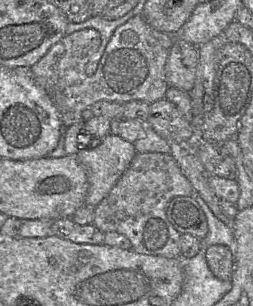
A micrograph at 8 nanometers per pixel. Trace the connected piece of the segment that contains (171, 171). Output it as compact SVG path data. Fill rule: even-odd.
M137 153L111 191L95 206L93 224L103 233L114 231L125 235L138 253L181 258L181 234L167 219L166 208L173 198L193 197L194 193L170 154Z

